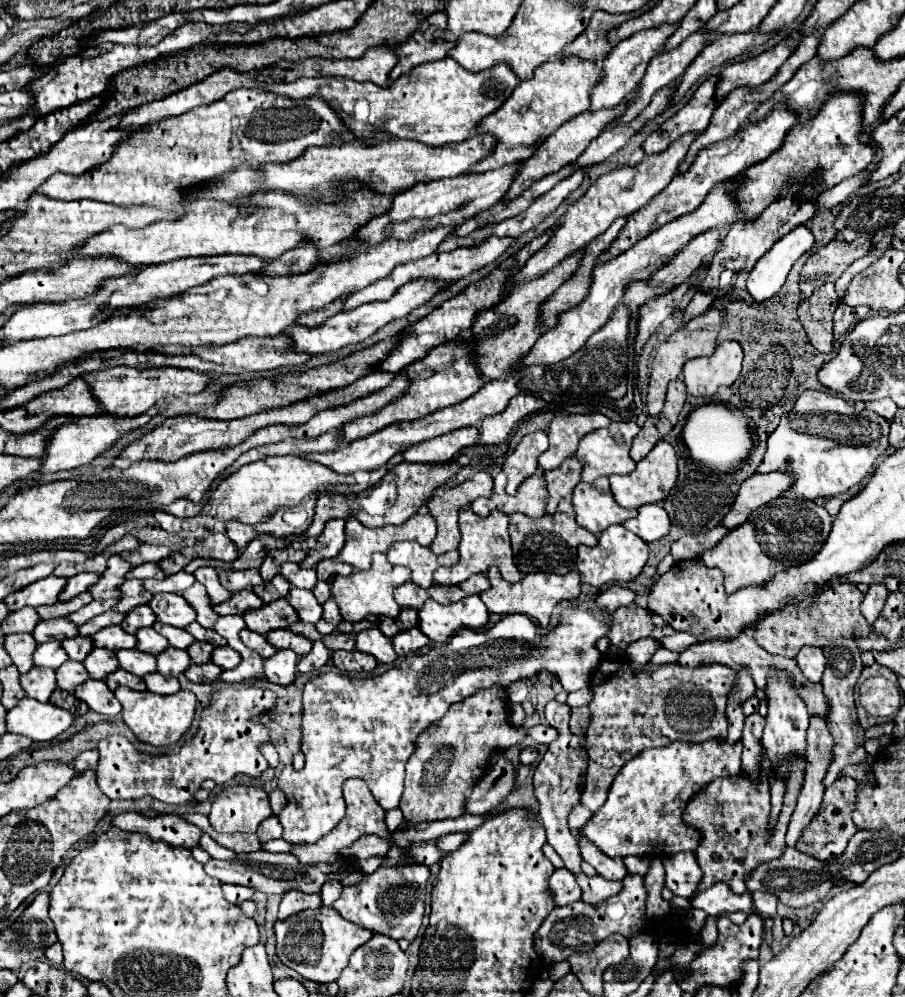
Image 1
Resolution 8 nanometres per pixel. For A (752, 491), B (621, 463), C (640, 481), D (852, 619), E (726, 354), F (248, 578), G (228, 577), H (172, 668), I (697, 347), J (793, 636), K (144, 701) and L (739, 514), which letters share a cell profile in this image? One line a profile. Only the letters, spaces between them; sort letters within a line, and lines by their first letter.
A L
B
C
D J
E
F G
H
I
K

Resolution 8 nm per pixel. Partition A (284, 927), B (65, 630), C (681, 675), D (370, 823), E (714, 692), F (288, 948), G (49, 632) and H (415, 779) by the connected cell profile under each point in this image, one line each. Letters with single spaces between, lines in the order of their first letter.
A F
B G
C E
D
H

